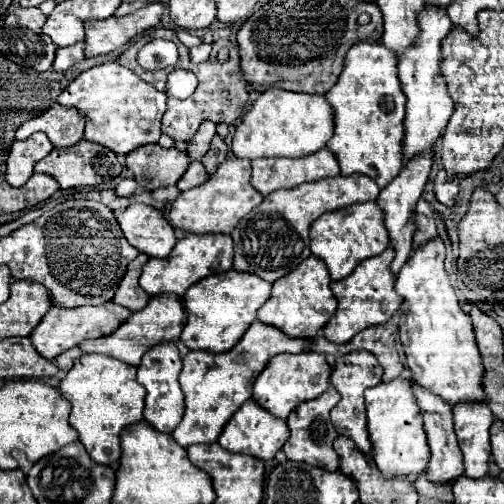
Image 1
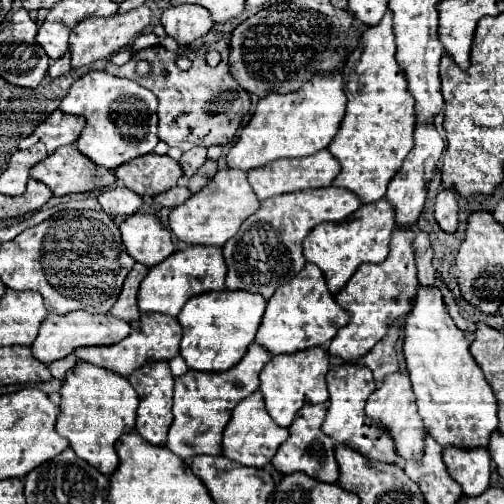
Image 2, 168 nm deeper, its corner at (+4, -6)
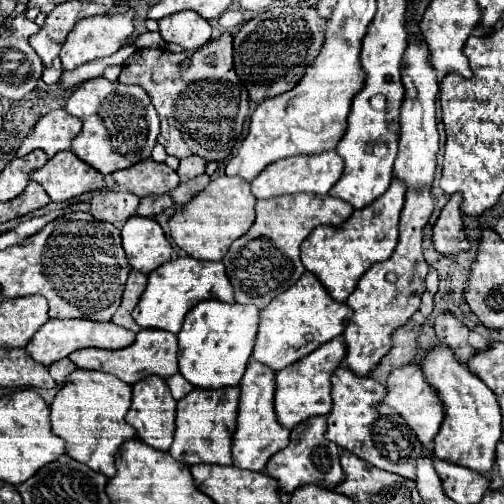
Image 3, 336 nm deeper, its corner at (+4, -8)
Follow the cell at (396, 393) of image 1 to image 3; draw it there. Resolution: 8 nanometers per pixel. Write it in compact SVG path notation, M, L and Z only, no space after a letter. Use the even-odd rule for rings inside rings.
M418 362L406 364L400 368L394 368L388 376L388 394L386 394L386 404L390 404L398 414L406 420L406 424L416 432L416 436L422 440L422 444L430 444L434 436L438 434L438 428L444 418L444 406L434 388L426 382L422 366Z

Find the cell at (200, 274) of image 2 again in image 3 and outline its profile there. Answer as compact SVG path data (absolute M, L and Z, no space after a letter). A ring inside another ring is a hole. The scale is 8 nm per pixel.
M186 256L186 258L170 260L148 274L146 292L142 294L132 316L140 328L166 330L166 332L178 334L182 328L186 312L202 300L234 302L232 284L226 278L222 262L206 262L206 260L194 260L194 258Z

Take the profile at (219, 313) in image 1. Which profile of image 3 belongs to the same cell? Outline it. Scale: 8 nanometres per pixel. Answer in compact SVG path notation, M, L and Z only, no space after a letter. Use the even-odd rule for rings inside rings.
M206 300L196 304L184 320L178 332L178 364L180 374L194 386L206 390L218 390L226 386L238 386L246 364L254 348L254 336L258 332L260 310L244 304L226 304L220 300Z

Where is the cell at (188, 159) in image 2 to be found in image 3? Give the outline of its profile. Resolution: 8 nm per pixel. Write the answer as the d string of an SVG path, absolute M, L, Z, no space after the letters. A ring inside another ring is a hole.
M188 156L184 160L180 160L180 166L178 166L178 176L180 176L180 182L188 182L200 174L204 174L204 168L206 168L206 162L198 156Z

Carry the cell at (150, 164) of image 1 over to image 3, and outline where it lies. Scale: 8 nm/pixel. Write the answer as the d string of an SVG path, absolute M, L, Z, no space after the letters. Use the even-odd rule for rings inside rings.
M152 158L134 164L134 168L124 168L122 172L114 172L112 178L118 186L126 188L138 198L144 198L150 194L168 194L180 184L178 174L172 168L168 168L166 164L154 162Z

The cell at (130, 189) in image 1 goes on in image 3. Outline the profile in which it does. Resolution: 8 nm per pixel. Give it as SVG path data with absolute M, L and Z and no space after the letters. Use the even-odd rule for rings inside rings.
M96 192L90 200L90 214L96 220L104 220L110 224L124 224L130 216L136 214L140 198L130 192Z

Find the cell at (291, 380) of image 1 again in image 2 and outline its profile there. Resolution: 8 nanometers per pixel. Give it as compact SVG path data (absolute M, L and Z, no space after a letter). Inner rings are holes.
M310 348L298 354L272 356L272 360L260 372L260 392L266 402L266 410L278 426L290 426L296 412L304 404L322 404L328 400L326 372L328 372L328 352L324 348Z

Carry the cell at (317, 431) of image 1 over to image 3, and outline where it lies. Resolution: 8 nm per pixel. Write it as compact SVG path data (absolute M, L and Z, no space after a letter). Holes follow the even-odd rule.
M314 416L302 424L298 424L290 434L290 444L276 452L266 466L266 474L272 476L284 492L294 492L300 486L316 484L320 488L336 488L344 480L344 472L340 468L340 452L338 446L326 440L326 416Z

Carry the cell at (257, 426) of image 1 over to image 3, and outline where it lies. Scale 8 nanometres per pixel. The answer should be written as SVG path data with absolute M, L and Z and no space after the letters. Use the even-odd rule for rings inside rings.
M252 358L248 360L246 374L240 382L240 404L238 404L238 426L234 434L234 444L232 444L232 458L234 466L244 468L244 470L254 470L262 472L266 468L266 462L270 456L280 452L282 448L288 446L290 442L290 430L280 426L274 414L274 390L276 390L276 380L274 380L274 370L266 368L266 364L254 362Z

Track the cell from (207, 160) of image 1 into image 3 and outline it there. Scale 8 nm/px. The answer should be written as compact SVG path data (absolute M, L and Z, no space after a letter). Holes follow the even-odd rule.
M202 174L202 176L194 178L194 180L186 182L186 184L180 184L180 186L178 186L176 190L172 190L168 196L170 196L176 204L186 204L186 202L190 202L198 192L202 192L202 190L208 186L208 182L210 182L210 176L208 176L208 174Z

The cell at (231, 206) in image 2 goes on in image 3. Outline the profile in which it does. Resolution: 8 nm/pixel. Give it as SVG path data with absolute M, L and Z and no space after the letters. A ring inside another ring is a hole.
M220 176L208 184L208 190L200 192L194 196L194 200L176 210L168 222L170 236L188 256L196 260L218 262L224 258L230 244L244 236L254 224L254 204L256 198L250 192L250 184L238 178Z

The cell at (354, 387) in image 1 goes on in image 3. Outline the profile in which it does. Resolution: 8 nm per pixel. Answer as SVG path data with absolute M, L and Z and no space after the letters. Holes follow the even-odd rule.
M340 366L332 374L334 406L328 414L326 438L380 470L394 472L408 480L416 480L416 460L428 450L426 446L422 446L422 442L410 430L410 426L402 420L402 416L382 402L384 396L386 388L374 378L356 376L350 368Z

